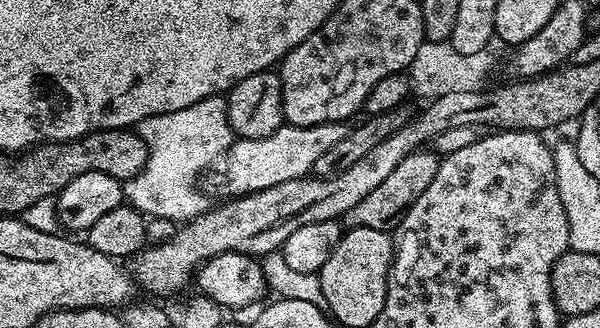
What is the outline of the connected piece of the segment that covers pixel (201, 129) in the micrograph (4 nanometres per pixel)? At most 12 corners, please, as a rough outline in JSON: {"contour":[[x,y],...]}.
{"contour":[[225,97],[146,117],[125,201],[150,218],[211,209],[201,173],[234,141]]}

